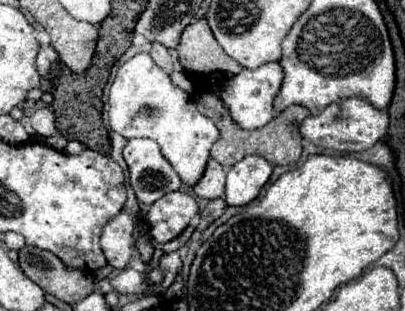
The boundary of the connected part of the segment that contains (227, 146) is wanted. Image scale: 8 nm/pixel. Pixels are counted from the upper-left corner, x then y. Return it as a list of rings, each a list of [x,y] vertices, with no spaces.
[[[199,92],[199,94],[195,94],[195,102],[197,102],[197,108],[201,110],[201,114],[211,118],[215,122],[215,126],[219,128],[219,132],[221,132],[221,138],[211,148],[211,156],[217,162],[221,162],[223,166],[233,166],[233,164],[237,164],[241,158],[245,158],[249,154],[259,154],[267,162],[271,162],[275,166],[295,166],[297,160],[301,158],[301,150],[303,150],[301,140],[303,138],[299,134],[299,126],[311,114],[305,106],[289,106],[279,116],[275,116],[273,122],[269,122],[267,126],[263,126],[259,130],[243,130],[241,126],[237,126],[233,122],[229,110],[225,108],[225,104],[219,100],[217,94]]]

